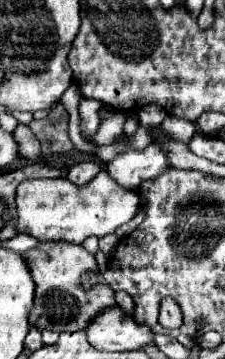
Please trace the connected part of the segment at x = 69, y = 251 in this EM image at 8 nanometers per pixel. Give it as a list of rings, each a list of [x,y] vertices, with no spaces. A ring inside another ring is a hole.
[[[40,243],[26,251],[24,261],[30,267],[34,279],[34,309],[30,313],[30,325],[50,331],[82,331],[104,309],[116,307],[114,291],[106,285],[94,255],[80,245],[72,243]]]

